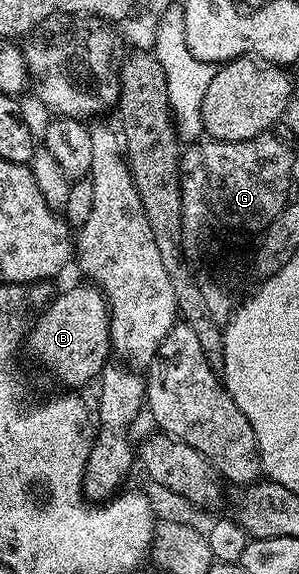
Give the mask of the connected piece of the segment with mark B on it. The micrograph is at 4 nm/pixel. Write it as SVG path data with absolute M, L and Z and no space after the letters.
M92 283L81 284L85 285L73 285L70 287L70 289L63 290L62 293L50 303L49 307L45 311L45 314L43 314L42 317L38 319L37 326L35 326L34 329L32 326L32 328L30 328L27 333L27 349L29 345L30 355L33 356L34 359L37 360L47 372L54 373L54 375L57 376L63 384L70 385L70 387L73 388L70 390L73 391L77 391L77 388L79 388L80 385L87 384L88 381L92 379L92 377L93 380L100 378L102 369L111 361L111 342L109 340L109 303L105 300L105 294L102 293L96 285Z

